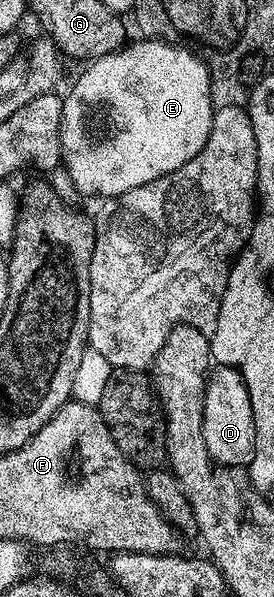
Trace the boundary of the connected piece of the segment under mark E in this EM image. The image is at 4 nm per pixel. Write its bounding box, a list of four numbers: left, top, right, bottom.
[63,38,214,198]

